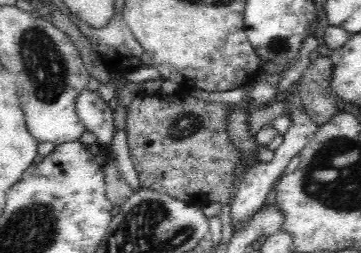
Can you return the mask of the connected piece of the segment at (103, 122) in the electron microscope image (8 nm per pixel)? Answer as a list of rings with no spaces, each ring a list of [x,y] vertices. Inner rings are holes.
[[[81,92],[77,96],[77,114],[85,130],[90,130],[97,135],[98,144],[108,144],[113,140],[115,130],[113,129],[113,111],[109,105],[99,100],[98,92]]]

